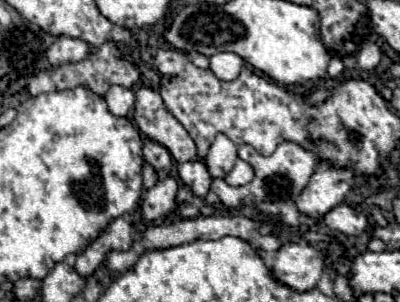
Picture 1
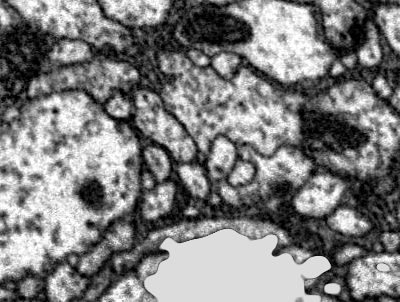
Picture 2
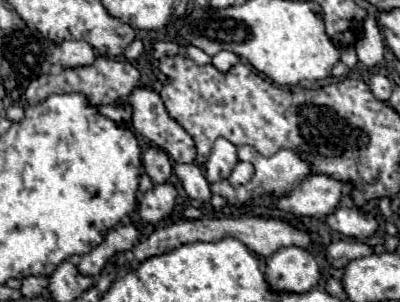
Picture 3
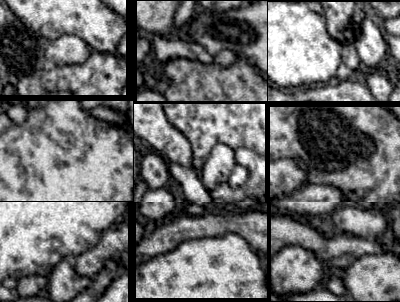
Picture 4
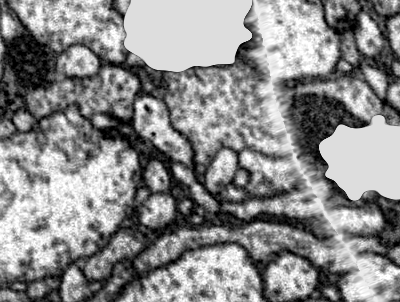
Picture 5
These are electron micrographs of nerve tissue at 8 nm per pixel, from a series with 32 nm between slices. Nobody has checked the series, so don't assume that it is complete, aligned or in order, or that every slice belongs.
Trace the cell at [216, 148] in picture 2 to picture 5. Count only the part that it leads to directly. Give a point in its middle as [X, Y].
[222, 172]

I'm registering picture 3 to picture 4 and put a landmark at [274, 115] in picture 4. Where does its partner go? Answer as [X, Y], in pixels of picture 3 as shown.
[271, 109]

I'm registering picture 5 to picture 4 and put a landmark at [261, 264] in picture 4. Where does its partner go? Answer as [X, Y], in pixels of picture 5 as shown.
[261, 273]

